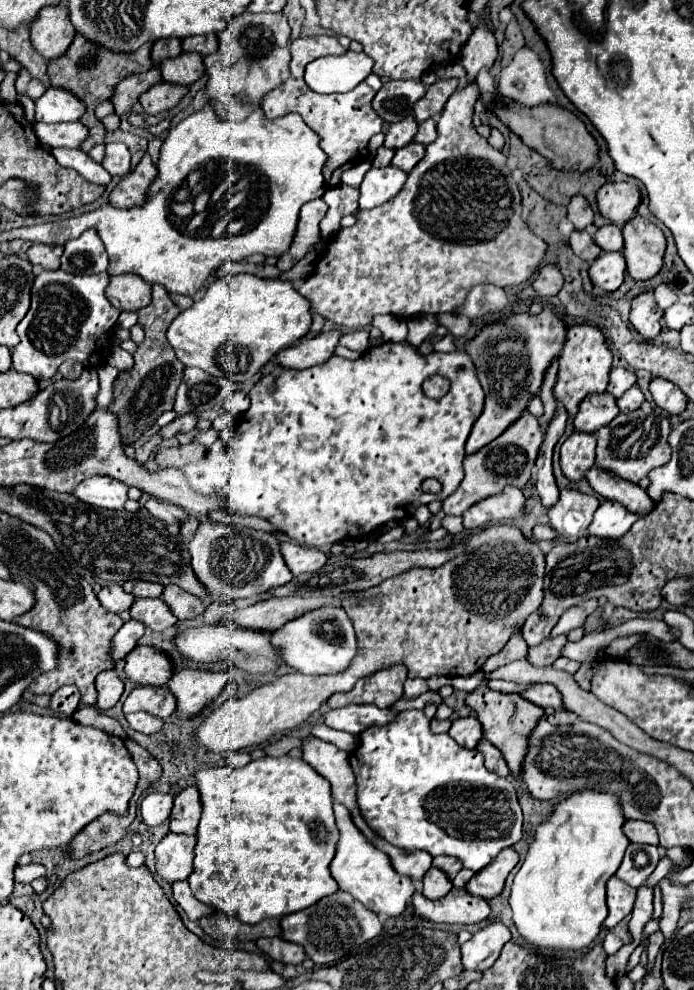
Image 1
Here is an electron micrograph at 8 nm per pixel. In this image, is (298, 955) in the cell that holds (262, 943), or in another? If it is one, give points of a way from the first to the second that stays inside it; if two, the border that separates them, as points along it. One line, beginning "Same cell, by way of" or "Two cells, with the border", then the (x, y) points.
Same cell, by way of (274, 949), (284, 946), (295, 959)

